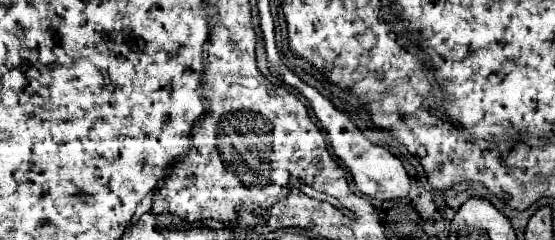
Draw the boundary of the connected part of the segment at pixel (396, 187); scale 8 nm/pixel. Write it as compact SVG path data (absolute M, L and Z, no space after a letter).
M283 67L280 71L280 77L284 84L296 86L304 94L304 98L310 102L310 108L314 110L316 118L322 122L322 128L326 130L328 140L330 140L336 156L350 170L350 174L354 178L354 184L356 184L356 188L362 194L368 194L368 196L378 198L378 200L400 200L400 198L404 198L408 194L408 190L410 190L410 178L408 178L402 162L394 154L390 154L384 146L376 146L368 138L364 138L362 130L354 124L354 120L352 120L352 116L348 112L338 110L314 86L304 84L292 70Z

